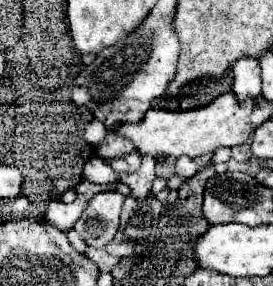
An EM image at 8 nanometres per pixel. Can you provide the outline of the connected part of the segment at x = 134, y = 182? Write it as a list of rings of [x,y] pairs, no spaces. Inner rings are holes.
[[[142,156],[142,166],[132,174],[120,174],[120,180],[130,188],[130,196],[136,200],[142,200],[150,194],[152,182],[154,182],[154,166],[156,160],[150,156]]]

